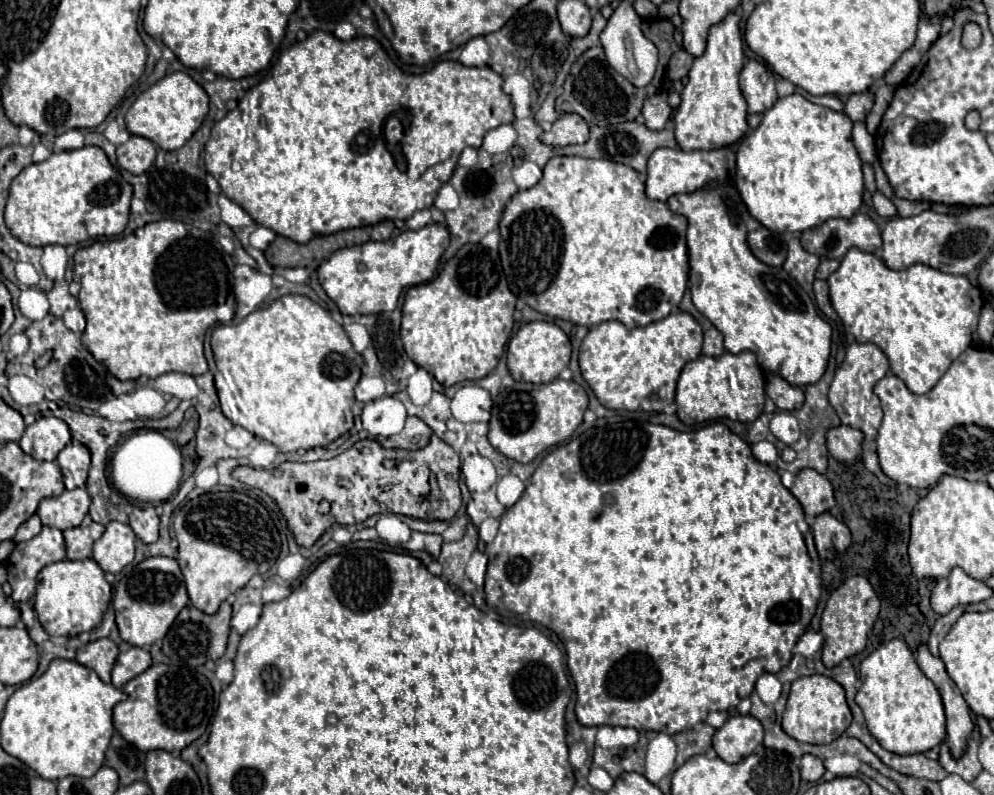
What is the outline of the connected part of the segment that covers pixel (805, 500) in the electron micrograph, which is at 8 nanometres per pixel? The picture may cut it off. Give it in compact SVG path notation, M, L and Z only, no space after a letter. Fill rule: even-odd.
M805 468L797 474L795 484L791 486L791 494L801 502L809 520L817 518L823 512L829 512L835 506L831 482L811 468Z

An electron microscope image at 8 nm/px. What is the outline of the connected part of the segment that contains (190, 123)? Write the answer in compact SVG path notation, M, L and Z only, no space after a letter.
M173 72L157 80L149 90L145 90L125 114L127 130L131 134L149 138L163 150L177 150L181 148L201 126L209 110L209 96L207 92L185 72Z

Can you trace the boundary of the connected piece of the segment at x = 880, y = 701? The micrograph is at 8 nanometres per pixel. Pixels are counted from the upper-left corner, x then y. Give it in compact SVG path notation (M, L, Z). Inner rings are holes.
M891 640L871 652L859 666L859 692L855 702L861 706L869 732L883 748L899 754L925 752L945 740L945 712L939 690L921 672L905 640Z

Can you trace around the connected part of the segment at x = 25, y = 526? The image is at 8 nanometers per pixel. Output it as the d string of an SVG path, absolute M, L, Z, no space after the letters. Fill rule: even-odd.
M33 514L27 522L23 522L23 524L19 526L19 530L17 530L17 534L15 534L15 542L31 540L33 536L37 536L37 534L41 532L41 528L43 528L43 524L41 524L39 516L37 516L37 514Z

